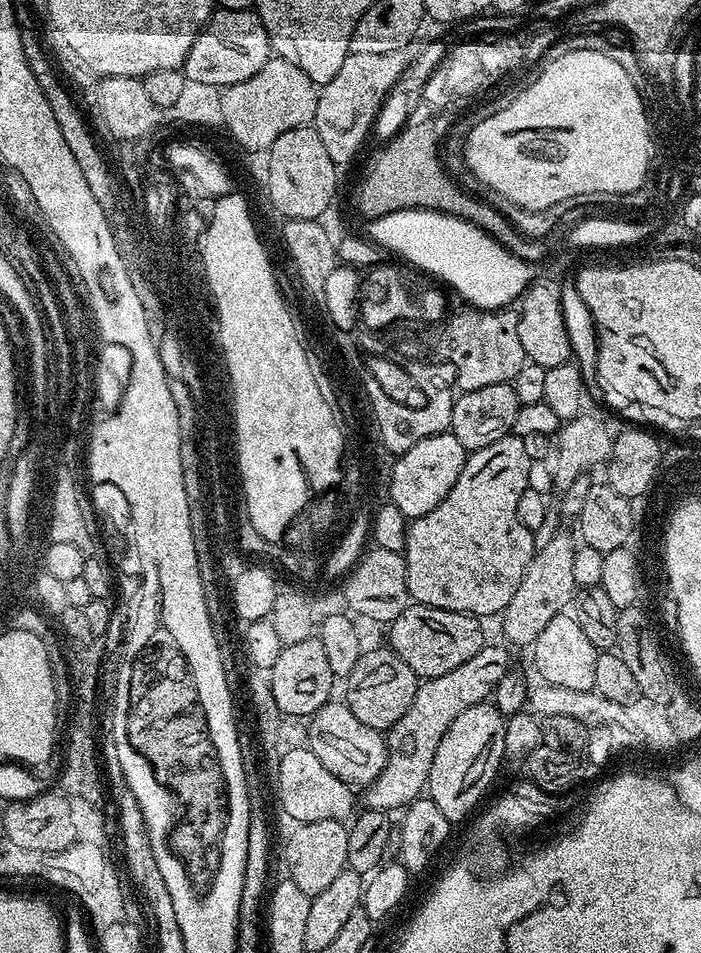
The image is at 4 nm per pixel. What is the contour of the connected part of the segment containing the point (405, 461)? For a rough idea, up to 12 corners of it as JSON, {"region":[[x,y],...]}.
{"region":[[451,431],[392,465],[391,503],[425,516],[450,494],[466,453]]}

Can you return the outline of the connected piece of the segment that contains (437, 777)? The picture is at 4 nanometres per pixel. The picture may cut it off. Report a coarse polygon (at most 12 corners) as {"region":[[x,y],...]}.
{"region":[[475,704],[450,722],[426,796],[466,819],[505,759],[505,719]]}

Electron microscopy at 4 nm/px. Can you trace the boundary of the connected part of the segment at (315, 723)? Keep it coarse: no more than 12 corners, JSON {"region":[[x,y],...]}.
{"region":[[330,700],[309,749],[330,774],[366,788],[390,751],[380,730]]}

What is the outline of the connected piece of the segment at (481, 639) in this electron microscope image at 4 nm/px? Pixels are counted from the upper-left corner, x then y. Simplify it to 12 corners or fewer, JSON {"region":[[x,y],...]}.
{"region":[[413,603],[386,640],[429,680],[484,648],[477,617]]}

